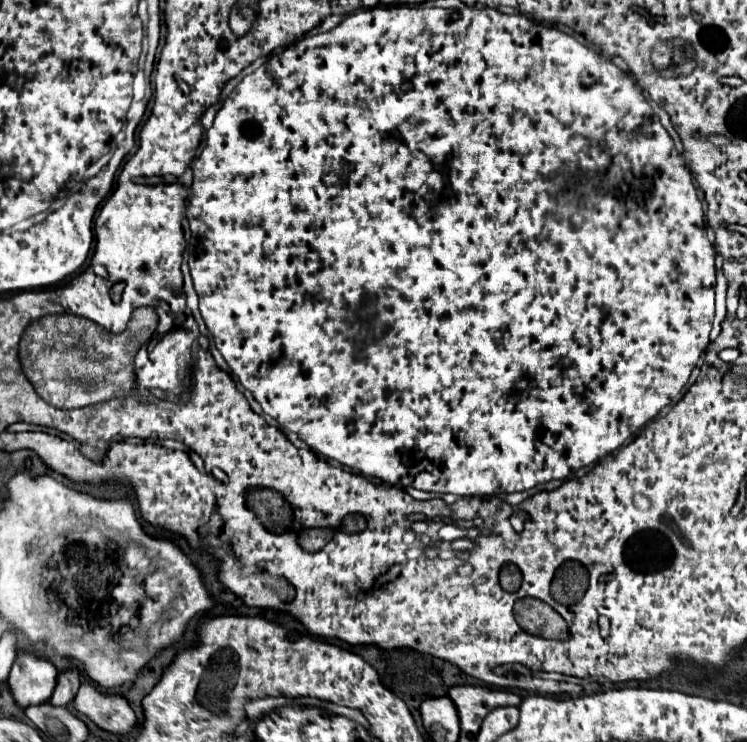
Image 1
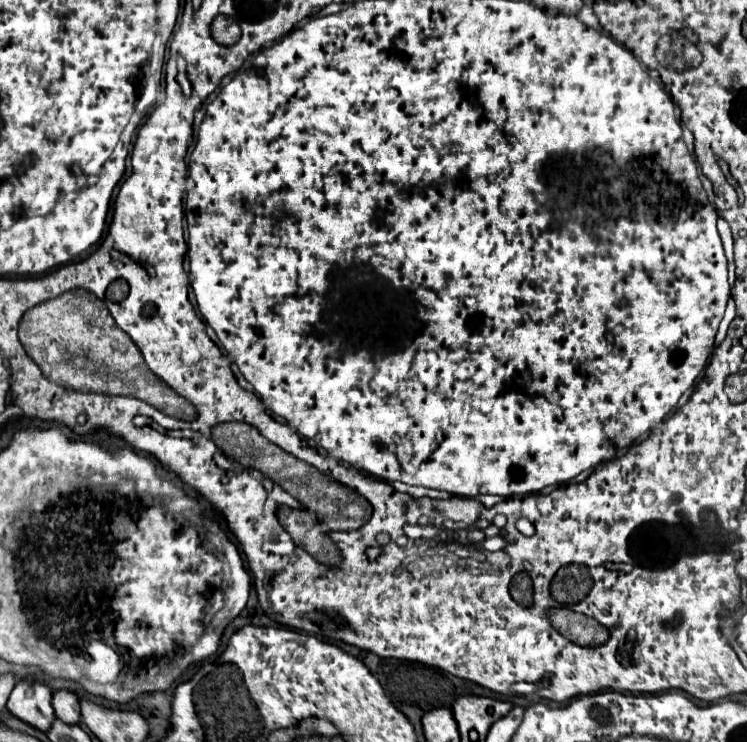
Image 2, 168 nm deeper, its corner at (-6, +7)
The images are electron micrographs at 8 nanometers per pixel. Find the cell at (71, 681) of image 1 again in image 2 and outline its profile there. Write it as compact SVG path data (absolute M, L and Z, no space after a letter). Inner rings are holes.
M56 691L52 697L52 707L56 711L56 717L60 717L64 723L74 725L80 723L80 701L78 695L72 691Z

